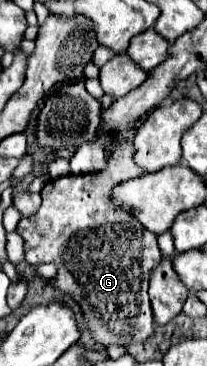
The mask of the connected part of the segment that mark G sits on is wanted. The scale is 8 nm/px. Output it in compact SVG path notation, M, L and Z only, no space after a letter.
M121 144L101 174L69 174L49 180L41 190L43 204L37 214L31 218L21 218L17 226L17 234L21 234L25 240L25 260L53 262L57 266L57 276L47 280L49 288L73 298L79 304L85 326L91 330L93 340L101 346L127 346L133 342L145 342L155 334L147 288L151 270L163 260L163 254L157 246L157 236L147 232L147 228L143 228L131 214L111 204L111 188L115 184L143 174L143 170L131 160L131 154L131 146Z

